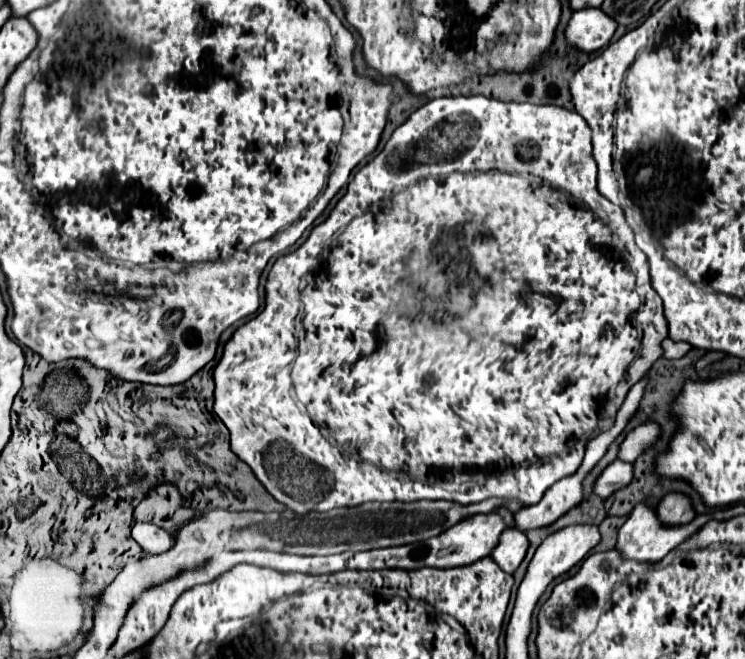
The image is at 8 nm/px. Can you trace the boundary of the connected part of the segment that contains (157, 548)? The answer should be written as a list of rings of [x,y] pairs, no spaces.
[[[136,523],[132,527],[132,537],[146,553],[164,553],[168,551],[168,547],[172,547],[170,533],[150,523]]]

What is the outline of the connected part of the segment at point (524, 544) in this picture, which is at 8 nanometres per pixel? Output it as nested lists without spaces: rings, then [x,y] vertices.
[[[510,527],[502,533],[496,549],[492,551],[492,559],[506,573],[514,573],[520,567],[522,559],[526,557],[526,551],[528,551],[528,537],[516,527]]]

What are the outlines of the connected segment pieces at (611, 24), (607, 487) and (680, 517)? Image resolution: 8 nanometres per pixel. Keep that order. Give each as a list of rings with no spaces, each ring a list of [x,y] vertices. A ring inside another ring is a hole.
[[[582,9],[576,11],[570,19],[570,25],[566,29],[566,39],[570,45],[592,53],[598,51],[600,47],[608,45],[608,41],[612,39],[614,31],[616,31],[618,23],[604,15],[604,11],[600,9]]]
[[[616,459],[614,463],[610,463],[604,473],[598,477],[596,485],[594,485],[594,493],[600,495],[602,499],[606,499],[608,495],[612,495],[614,491],[626,487],[632,481],[632,465],[624,463],[620,459]]]
[[[668,493],[668,495],[664,495],[664,499],[656,507],[656,513],[658,513],[658,517],[660,517],[660,521],[664,525],[690,523],[696,517],[690,497],[682,495],[682,493]]]

